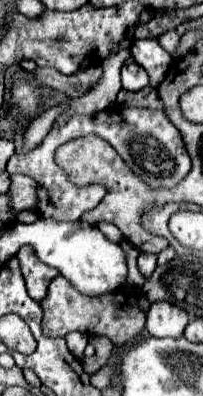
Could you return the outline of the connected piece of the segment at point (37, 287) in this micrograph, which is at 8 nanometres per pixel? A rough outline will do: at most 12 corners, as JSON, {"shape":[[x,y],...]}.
{"shape":[[31,247],[17,253],[31,299],[47,297],[49,283],[59,275],[37,259]]}

